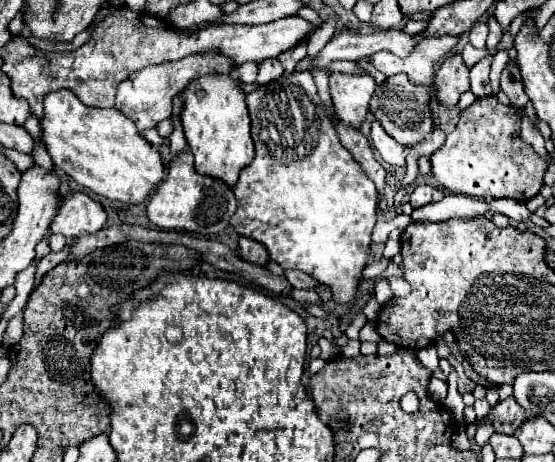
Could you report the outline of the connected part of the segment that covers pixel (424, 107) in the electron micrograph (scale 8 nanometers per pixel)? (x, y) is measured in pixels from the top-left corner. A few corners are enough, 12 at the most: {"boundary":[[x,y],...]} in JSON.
{"boundary":[[392,75],[370,113],[404,147],[434,129],[430,89]]}

